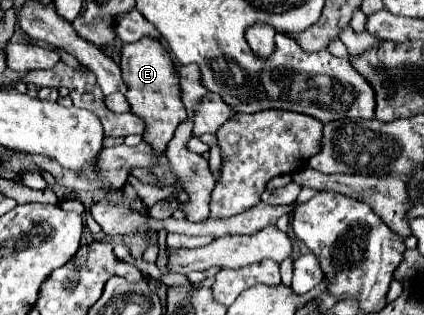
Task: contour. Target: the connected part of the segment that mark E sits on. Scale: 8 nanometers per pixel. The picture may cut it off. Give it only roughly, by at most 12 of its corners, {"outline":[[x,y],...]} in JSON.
{"outline":[[157,39],[121,47],[143,139],[163,153],[187,117],[179,75]]}

